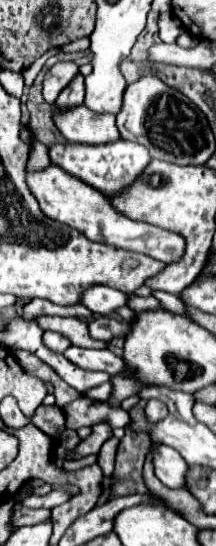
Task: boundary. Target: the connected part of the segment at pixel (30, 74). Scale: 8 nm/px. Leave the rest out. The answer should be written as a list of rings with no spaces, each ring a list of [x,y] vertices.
[[[56,47],[54,49],[50,49],[48,53],[44,53],[40,59],[36,59],[22,75],[24,75],[24,85],[26,85],[26,89],[30,89],[32,87],[32,83],[34,83],[34,79],[36,79],[36,75],[40,73],[40,69],[42,69],[42,65],[52,57],[52,55],[56,55],[58,51],[56,51]]]

